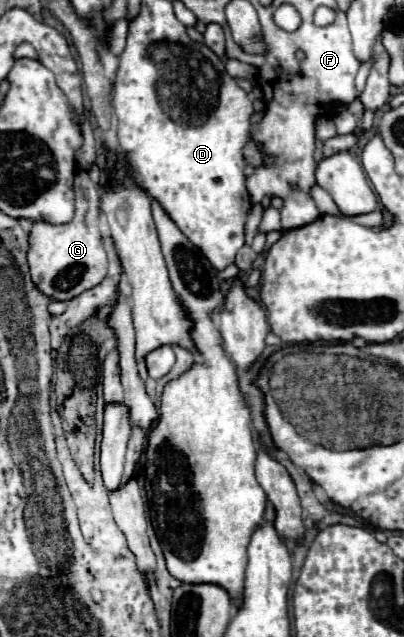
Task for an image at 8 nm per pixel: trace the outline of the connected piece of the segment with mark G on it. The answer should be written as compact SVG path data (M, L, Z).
M85 170L75 176L75 216L71 222L55 226L49 222L35 222L29 236L29 268L33 282L41 292L57 300L71 300L81 292L97 286L107 276L107 252L99 230L99 186L91 182Z

